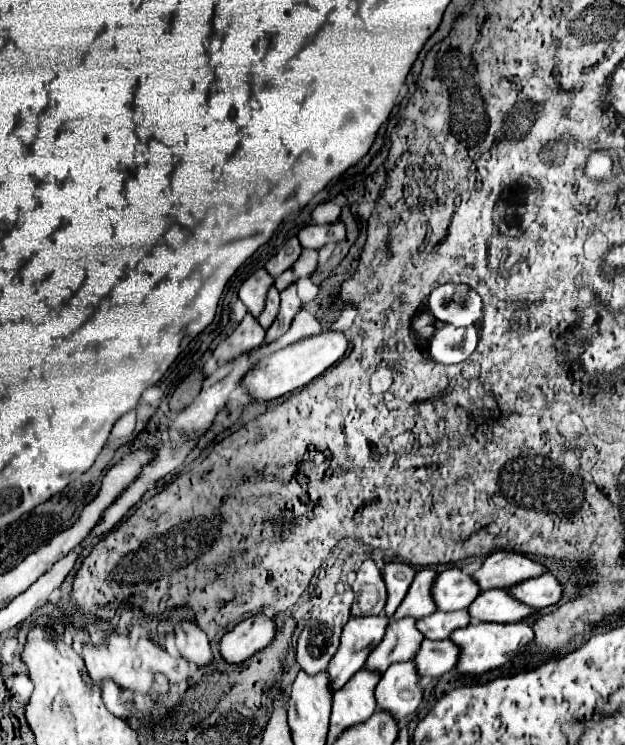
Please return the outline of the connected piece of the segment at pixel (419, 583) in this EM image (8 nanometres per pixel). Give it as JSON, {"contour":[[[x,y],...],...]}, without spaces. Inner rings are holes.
{"contour":[[[425,568],[425,570],[419,570],[415,574],[415,580],[407,592],[407,596],[403,598],[403,602],[399,604],[399,608],[395,610],[395,614],[389,618],[389,624],[401,620],[401,618],[423,618],[423,616],[429,616],[435,612],[435,602],[431,600],[431,580],[435,578],[435,572]]]}

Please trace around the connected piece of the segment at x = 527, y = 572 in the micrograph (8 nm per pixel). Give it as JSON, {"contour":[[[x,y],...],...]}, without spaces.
{"contour":[[[495,552],[495,558],[485,558],[481,568],[471,576],[481,590],[489,588],[509,588],[517,582],[543,574],[545,568],[539,562],[533,562],[517,552]]]}

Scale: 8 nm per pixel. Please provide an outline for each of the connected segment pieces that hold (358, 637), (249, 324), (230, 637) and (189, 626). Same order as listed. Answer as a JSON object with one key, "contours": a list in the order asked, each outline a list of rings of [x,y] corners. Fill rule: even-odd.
{"contours":[[[[351,616],[343,628],[339,652],[333,656],[327,674],[331,692],[345,686],[345,682],[365,666],[369,652],[383,640],[387,626],[387,616]]],[[[249,312],[245,314],[245,318],[239,322],[239,326],[233,330],[231,336],[227,336],[213,352],[213,356],[219,362],[229,362],[235,356],[239,356],[241,352],[247,352],[251,348],[261,346],[265,340],[265,328],[257,322],[257,318],[253,318]]],[[[257,612],[255,616],[239,622],[231,632],[221,638],[221,654],[227,662],[241,664],[255,652],[269,646],[275,640],[275,634],[275,620],[265,616],[263,612]]],[[[183,622],[177,626],[175,642],[179,654],[195,664],[195,666],[209,666],[213,662],[213,652],[205,632],[201,632],[193,622]]]]}

